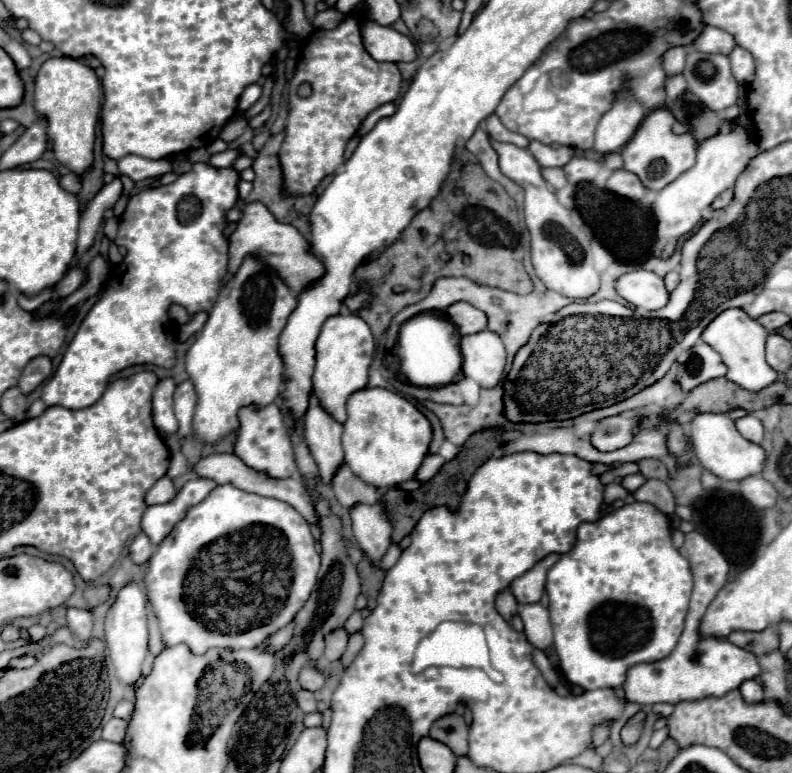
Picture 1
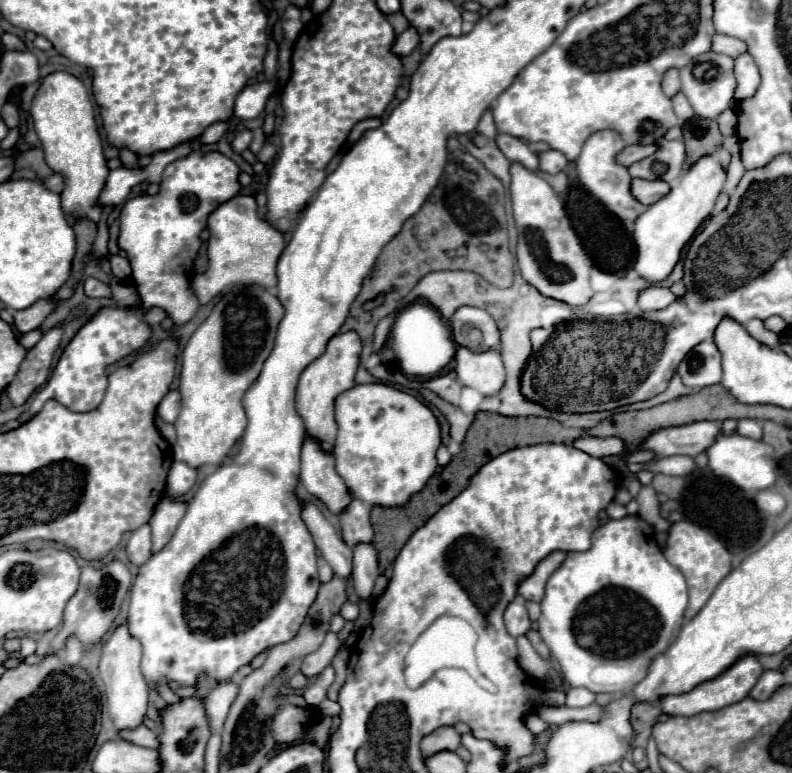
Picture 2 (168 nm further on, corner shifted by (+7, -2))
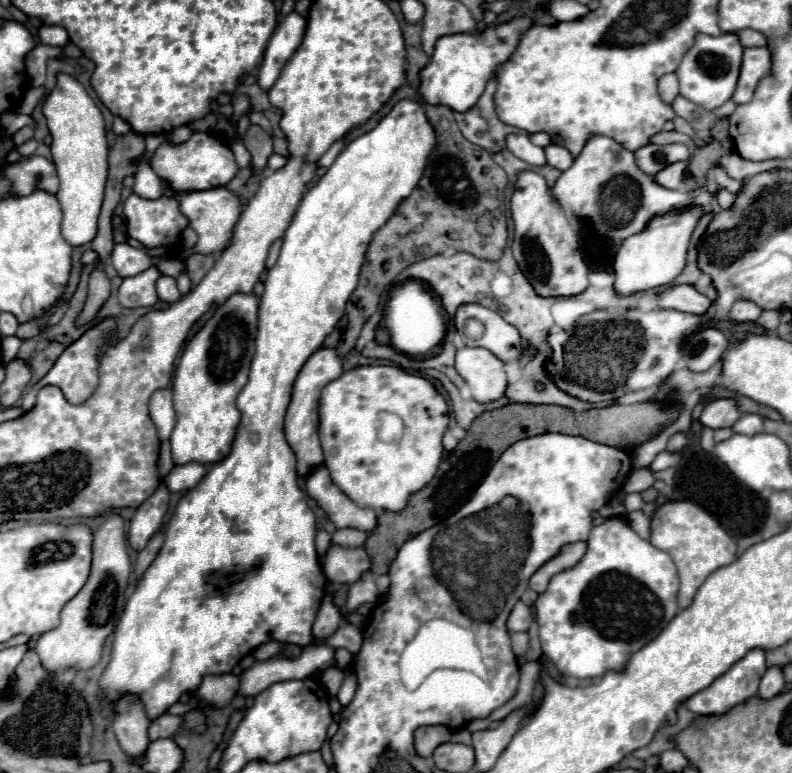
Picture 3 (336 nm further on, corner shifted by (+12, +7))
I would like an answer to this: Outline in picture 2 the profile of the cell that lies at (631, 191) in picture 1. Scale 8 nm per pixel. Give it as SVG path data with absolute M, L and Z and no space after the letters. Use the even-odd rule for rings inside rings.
M633 179L631 191L635 195L635 199L639 199L645 205L653 205L657 203L661 197L665 197L665 193L669 193L671 185L665 181L645 181L645 179Z

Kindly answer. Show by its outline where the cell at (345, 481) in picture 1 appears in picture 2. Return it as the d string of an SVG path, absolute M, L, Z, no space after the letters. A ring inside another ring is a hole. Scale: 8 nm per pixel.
M353 499L347 511L339 515L341 529L343 529L343 541L349 547L355 547L359 543L369 543L373 539L373 527L369 523L369 513L371 513L369 505L361 503L359 499Z

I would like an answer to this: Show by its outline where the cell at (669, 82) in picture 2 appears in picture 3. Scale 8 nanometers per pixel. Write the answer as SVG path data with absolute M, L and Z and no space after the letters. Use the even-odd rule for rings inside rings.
M674 72L664 74L658 80L658 92L660 92L660 96L662 96L664 102L672 104L672 100L678 96L678 80L676 80L676 74Z

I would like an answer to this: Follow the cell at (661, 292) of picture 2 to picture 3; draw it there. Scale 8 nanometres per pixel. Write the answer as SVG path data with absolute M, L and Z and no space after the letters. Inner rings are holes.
M686 284L666 288L656 296L656 300L660 308L672 308L672 310L692 312L692 314L704 314L712 304L706 296L696 292L694 286L686 286Z

